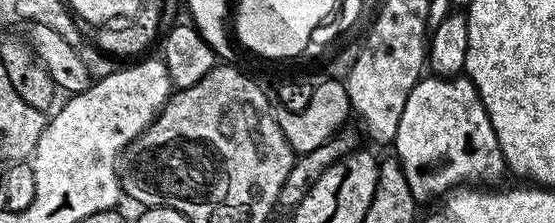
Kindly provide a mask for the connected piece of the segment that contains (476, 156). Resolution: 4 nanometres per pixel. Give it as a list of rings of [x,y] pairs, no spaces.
[[[423,75],[418,85],[406,95],[406,101],[397,113],[397,120],[393,155],[404,170],[404,178],[408,178],[408,190],[412,190],[415,201],[437,201],[459,186],[490,186],[493,180],[507,175],[508,165],[500,150],[496,130],[492,130],[488,110],[484,110],[484,102],[480,102],[480,94],[469,76]]]

